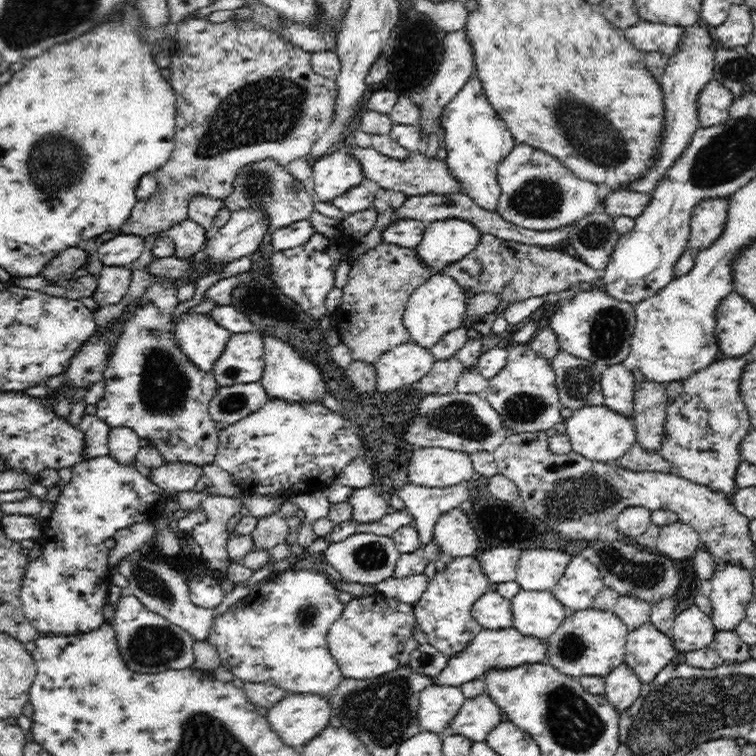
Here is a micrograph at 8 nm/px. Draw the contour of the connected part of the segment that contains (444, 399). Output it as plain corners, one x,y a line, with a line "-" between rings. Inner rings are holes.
455,390
450,394
426,395
416,402
416,411
418,411
418,414
414,416
414,422
404,430
406,432
404,439
416,448
442,447
459,450
468,454
479,450
487,450
492,453
511,434
510,429
504,425
500,414
490,406
484,395
478,393
460,393

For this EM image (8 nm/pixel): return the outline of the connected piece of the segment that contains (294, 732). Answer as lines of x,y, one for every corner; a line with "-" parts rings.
289,693
269,709
267,719
284,744
300,749
329,726
331,716
329,696

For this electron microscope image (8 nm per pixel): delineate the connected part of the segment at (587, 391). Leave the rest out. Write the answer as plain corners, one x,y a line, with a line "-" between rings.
560,349
550,360
562,406
572,411
582,406
602,406
602,367

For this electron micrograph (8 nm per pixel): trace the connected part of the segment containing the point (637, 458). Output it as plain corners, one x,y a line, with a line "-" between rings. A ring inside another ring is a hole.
635,443
622,458
618,458
618,467
632,471
672,472
670,461
658,451
648,451
642,445

